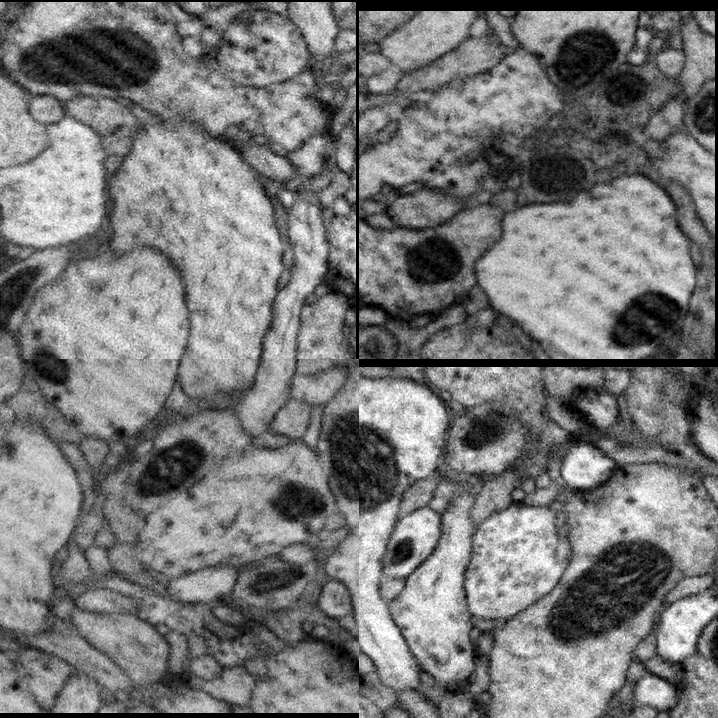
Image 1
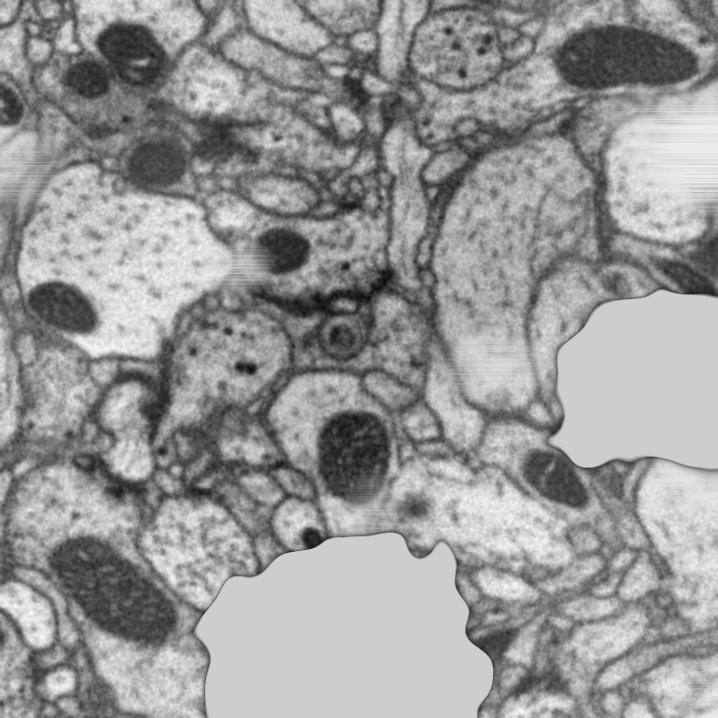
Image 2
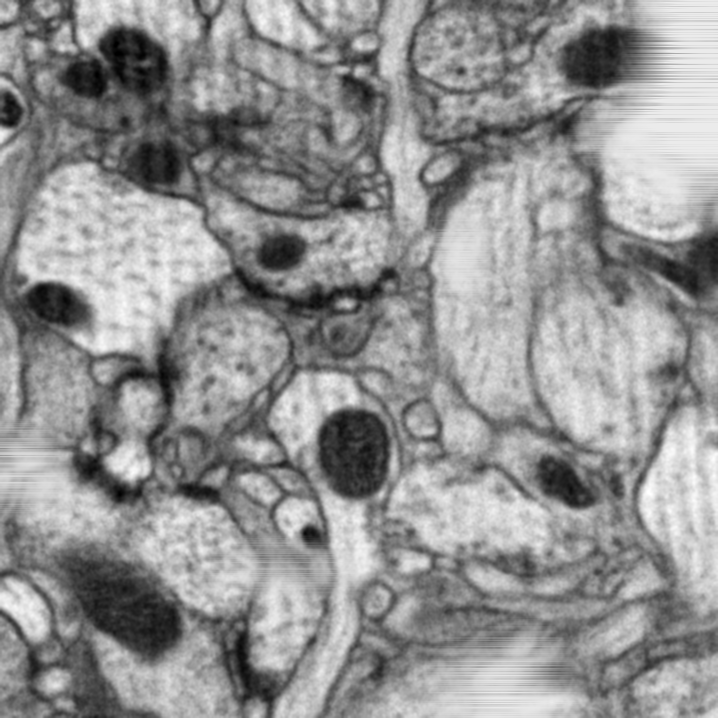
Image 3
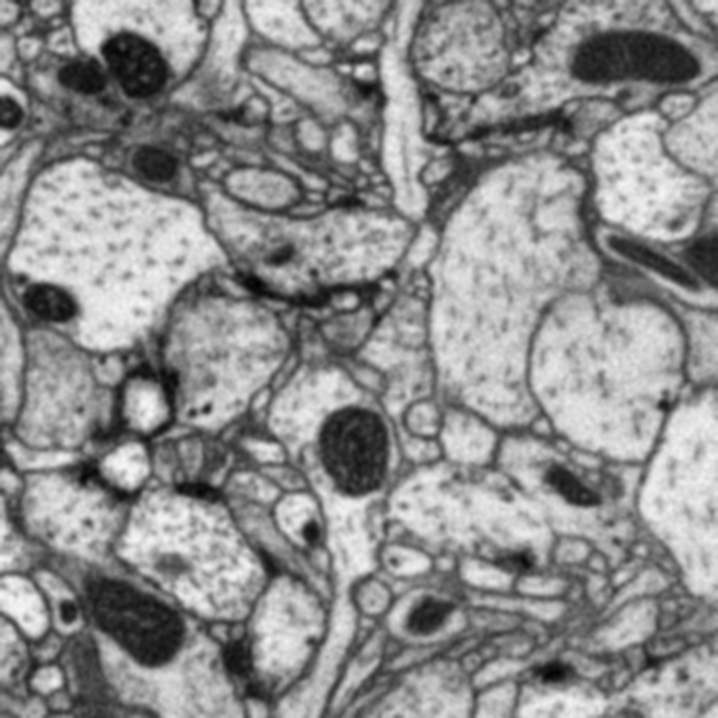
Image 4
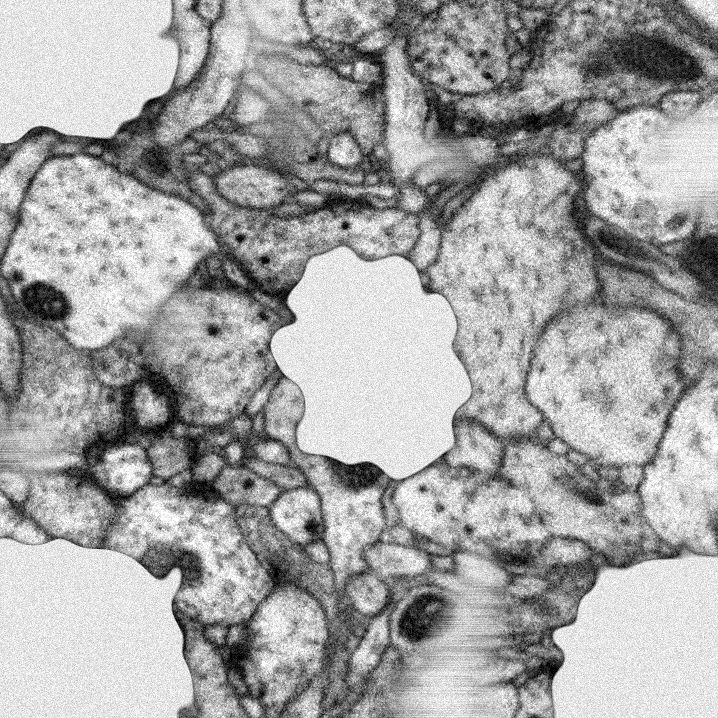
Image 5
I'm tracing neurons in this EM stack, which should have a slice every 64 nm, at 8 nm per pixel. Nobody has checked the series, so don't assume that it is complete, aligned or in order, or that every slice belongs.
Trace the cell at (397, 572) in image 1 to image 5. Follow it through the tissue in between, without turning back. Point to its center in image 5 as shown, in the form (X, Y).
(297, 511)

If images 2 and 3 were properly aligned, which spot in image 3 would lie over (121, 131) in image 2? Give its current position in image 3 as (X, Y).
(121, 131)

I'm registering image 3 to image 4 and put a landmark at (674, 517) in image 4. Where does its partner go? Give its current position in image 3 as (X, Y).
(674, 517)

